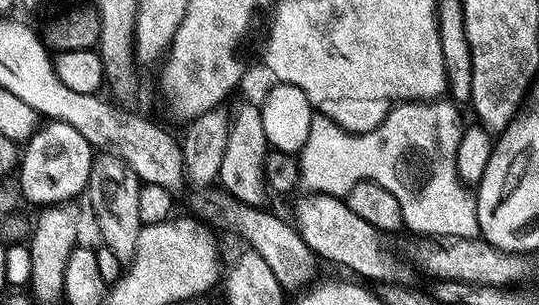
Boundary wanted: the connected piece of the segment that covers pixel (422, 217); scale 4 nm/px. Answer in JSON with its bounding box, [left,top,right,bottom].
[299,101,477,239]

